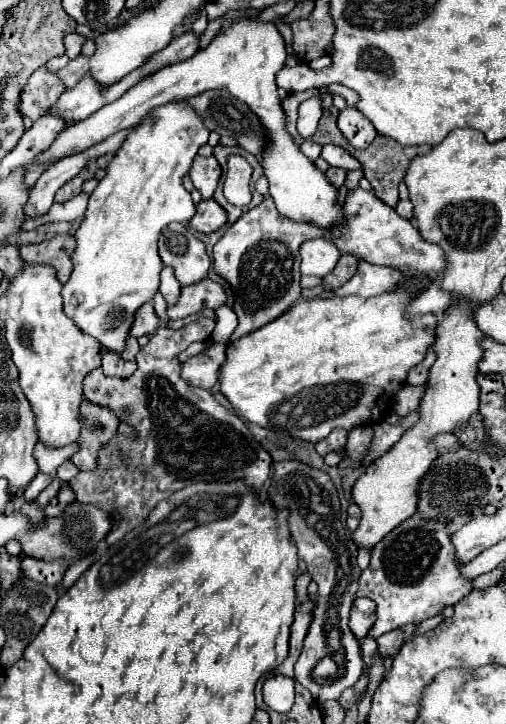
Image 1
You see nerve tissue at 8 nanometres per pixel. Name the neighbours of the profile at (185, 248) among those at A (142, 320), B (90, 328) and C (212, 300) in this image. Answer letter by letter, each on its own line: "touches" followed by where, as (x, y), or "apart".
A: apart
B: touches (158, 239)
C: touches (194, 284)

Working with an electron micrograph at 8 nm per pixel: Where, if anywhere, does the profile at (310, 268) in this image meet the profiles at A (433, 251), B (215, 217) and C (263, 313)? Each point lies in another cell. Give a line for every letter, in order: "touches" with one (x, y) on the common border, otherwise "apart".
A: touches (333, 243)
B: apart
C: touches (300, 254)

